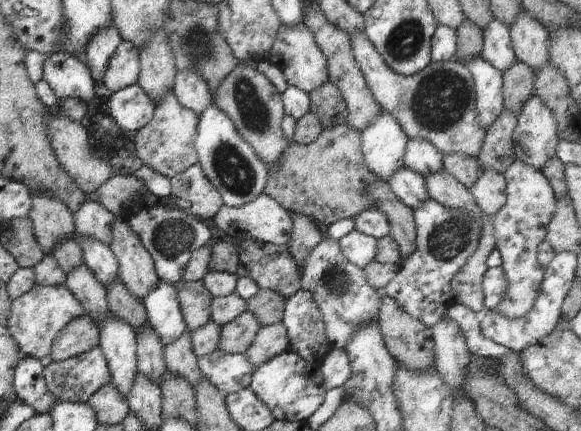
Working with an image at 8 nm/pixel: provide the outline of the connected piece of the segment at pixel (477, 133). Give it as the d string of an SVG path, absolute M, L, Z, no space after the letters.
M364 31L348 36L357 67L361 69L375 102L397 119L408 139L425 139L442 155L479 155L487 129L479 123L476 88L465 65L456 60L432 62L423 71L403 77L385 65Z

